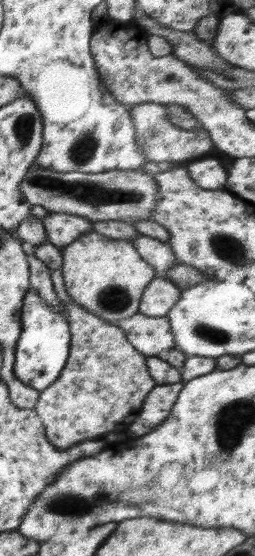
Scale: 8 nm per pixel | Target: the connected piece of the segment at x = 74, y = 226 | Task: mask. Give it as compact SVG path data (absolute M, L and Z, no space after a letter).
M48 210L48 215L42 218L47 241L61 249L76 241L82 234L92 232L92 222L94 221L79 215L54 213L50 210Z

